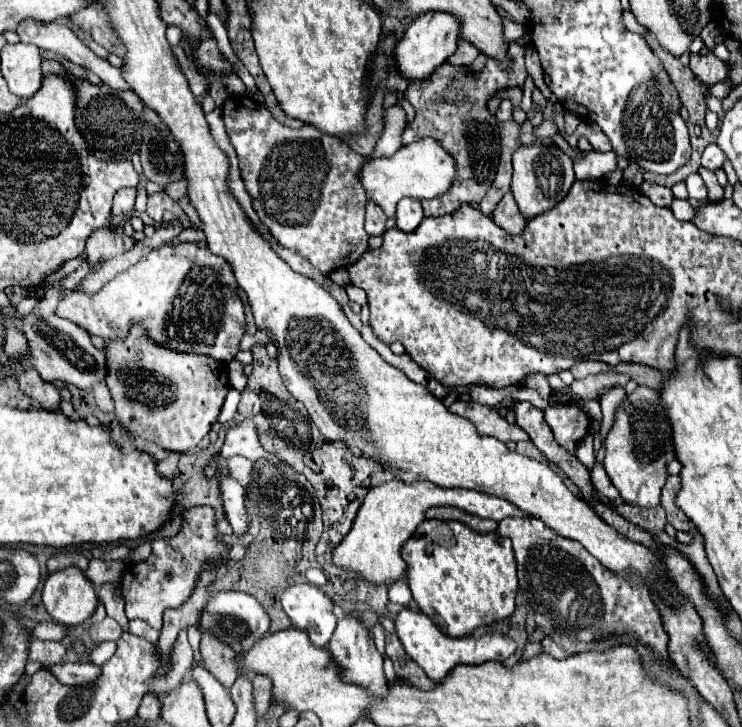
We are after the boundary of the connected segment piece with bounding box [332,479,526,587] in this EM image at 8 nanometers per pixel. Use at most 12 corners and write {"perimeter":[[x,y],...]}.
{"perimeter":[[392,479],[368,491],[332,565],[374,587],[406,579],[402,545],[440,505],[494,521],[498,497]]}

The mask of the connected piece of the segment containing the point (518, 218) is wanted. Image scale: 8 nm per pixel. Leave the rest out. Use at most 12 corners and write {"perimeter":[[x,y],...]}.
{"perimeter":[[506,193],[492,221],[506,233],[522,233],[526,219],[518,213],[512,193]]}

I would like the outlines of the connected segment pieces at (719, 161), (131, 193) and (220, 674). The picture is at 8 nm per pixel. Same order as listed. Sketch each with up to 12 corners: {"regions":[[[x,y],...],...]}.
{"regions":[[[708,145],[702,153],[702,167],[716,171],[726,155],[718,145]],[[120,189],[114,195],[112,215],[134,211],[136,189]],[[202,633],[206,669],[224,685],[236,681],[234,649]]]}

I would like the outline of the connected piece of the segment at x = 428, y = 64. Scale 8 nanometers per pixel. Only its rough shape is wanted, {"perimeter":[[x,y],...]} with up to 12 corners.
{"perimeter":[[448,13],[414,21],[394,63],[410,83],[428,79],[458,43]]}

